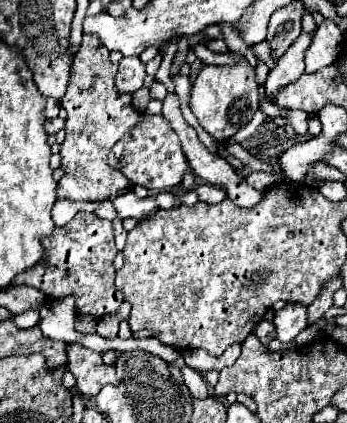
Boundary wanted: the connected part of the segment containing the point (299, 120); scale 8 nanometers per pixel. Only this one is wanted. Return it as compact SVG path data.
M289 110L289 118L291 118L291 124L293 124L293 128L297 130L297 134L309 134L309 126L307 126L307 120L309 120L309 116L307 114L301 114L299 110Z

